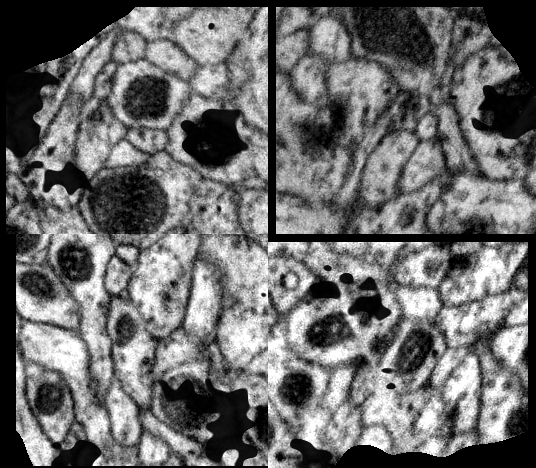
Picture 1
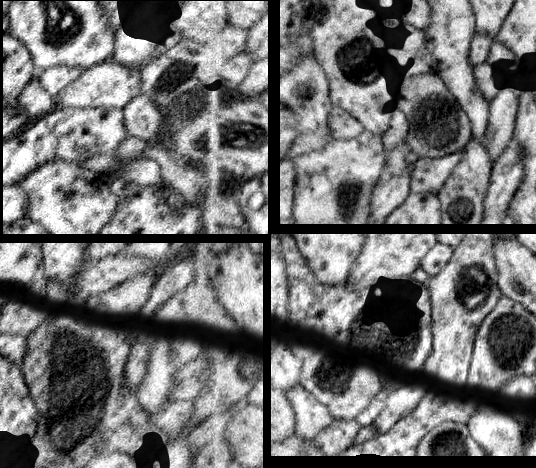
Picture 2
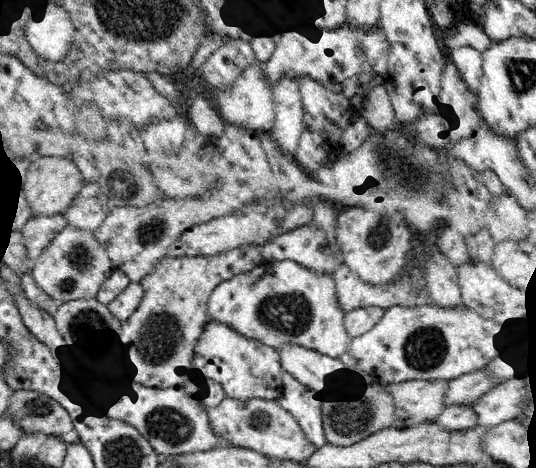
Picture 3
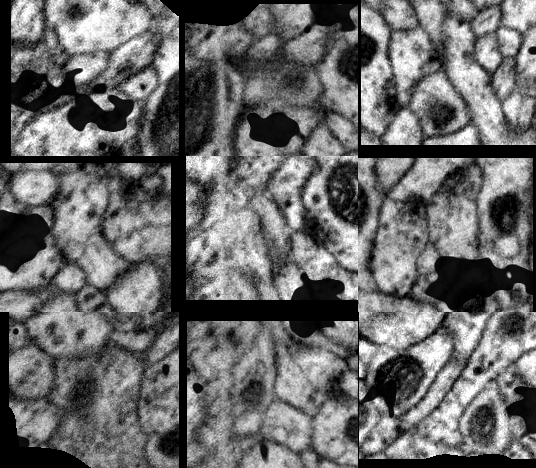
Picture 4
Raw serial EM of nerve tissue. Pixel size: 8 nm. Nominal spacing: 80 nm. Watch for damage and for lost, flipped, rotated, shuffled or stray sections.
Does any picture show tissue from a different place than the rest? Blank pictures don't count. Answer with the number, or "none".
none

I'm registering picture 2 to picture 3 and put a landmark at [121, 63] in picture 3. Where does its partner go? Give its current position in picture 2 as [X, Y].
[126, 397]

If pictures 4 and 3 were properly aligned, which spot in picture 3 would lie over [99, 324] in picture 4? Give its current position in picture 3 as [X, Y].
[211, 43]

